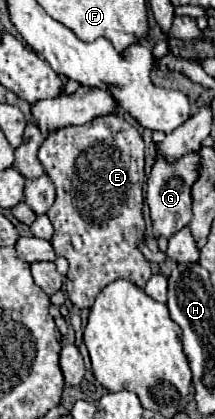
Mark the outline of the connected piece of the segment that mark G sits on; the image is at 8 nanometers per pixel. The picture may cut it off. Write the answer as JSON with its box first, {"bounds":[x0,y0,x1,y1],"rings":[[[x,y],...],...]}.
{"bounds":[147,151,199,237],"rings":[[[159,151],[155,155],[151,175],[147,179],[147,203],[151,209],[153,233],[155,237],[171,237],[179,229],[187,227],[191,221],[191,187],[199,177],[199,153],[189,151],[187,155],[179,157],[177,161],[165,161]]]}

